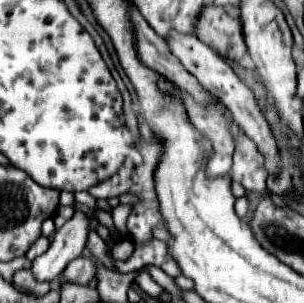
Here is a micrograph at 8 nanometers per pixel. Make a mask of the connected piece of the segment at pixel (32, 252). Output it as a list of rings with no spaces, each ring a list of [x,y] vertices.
[[[41,236],[37,239],[31,247],[29,247],[29,251],[25,253],[27,255],[27,259],[29,261],[33,261],[35,257],[39,257],[41,253],[45,253],[47,251],[47,247],[49,247],[50,241],[47,237]]]

